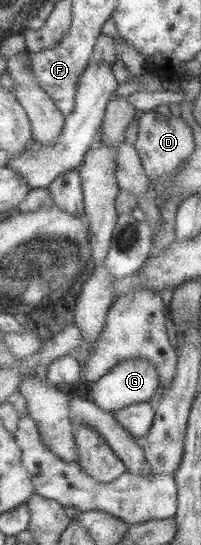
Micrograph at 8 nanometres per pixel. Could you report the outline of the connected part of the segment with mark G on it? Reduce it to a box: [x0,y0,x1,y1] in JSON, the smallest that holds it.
[91,360,160,415]

